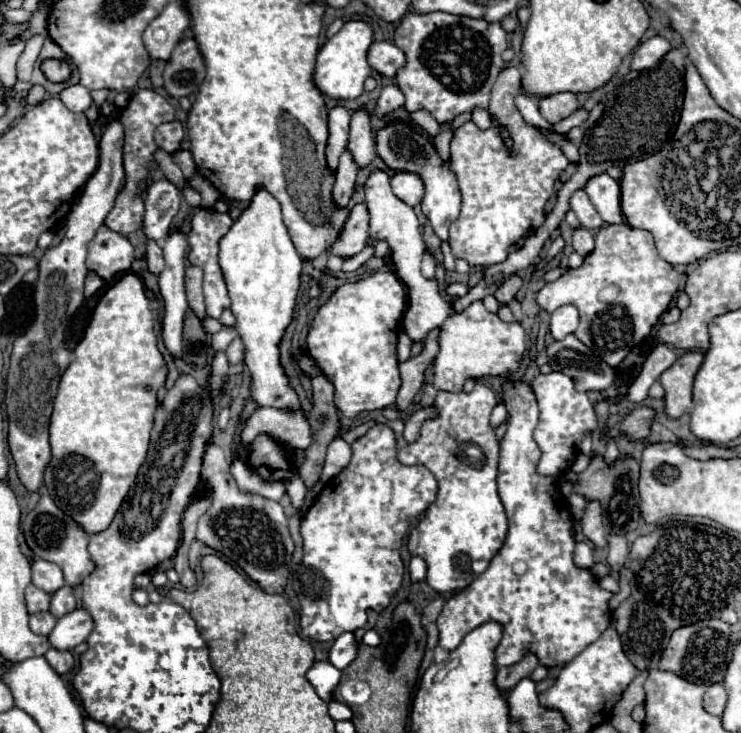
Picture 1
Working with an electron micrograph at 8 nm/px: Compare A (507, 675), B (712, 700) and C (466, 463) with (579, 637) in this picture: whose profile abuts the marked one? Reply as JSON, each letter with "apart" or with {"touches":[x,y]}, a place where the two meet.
{"A":{"touches":[520,660]},"B":"apart","C":{"touches":[506,519]}}

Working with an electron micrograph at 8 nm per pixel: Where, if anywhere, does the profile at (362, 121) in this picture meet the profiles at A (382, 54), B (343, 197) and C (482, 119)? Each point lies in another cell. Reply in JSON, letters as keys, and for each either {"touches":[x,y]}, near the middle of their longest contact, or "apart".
{"A":"apart","B":{"touches":[353,157]},"C":"apart"}

